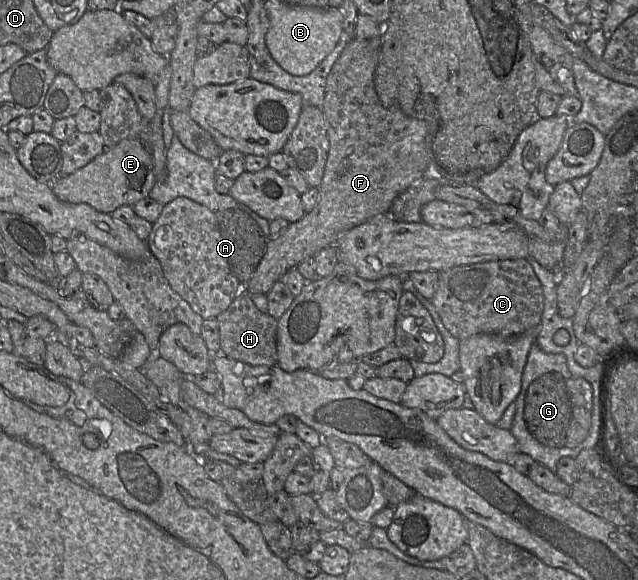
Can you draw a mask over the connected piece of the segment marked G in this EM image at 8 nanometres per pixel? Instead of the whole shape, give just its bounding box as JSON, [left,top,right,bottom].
[524,372,593,448]

